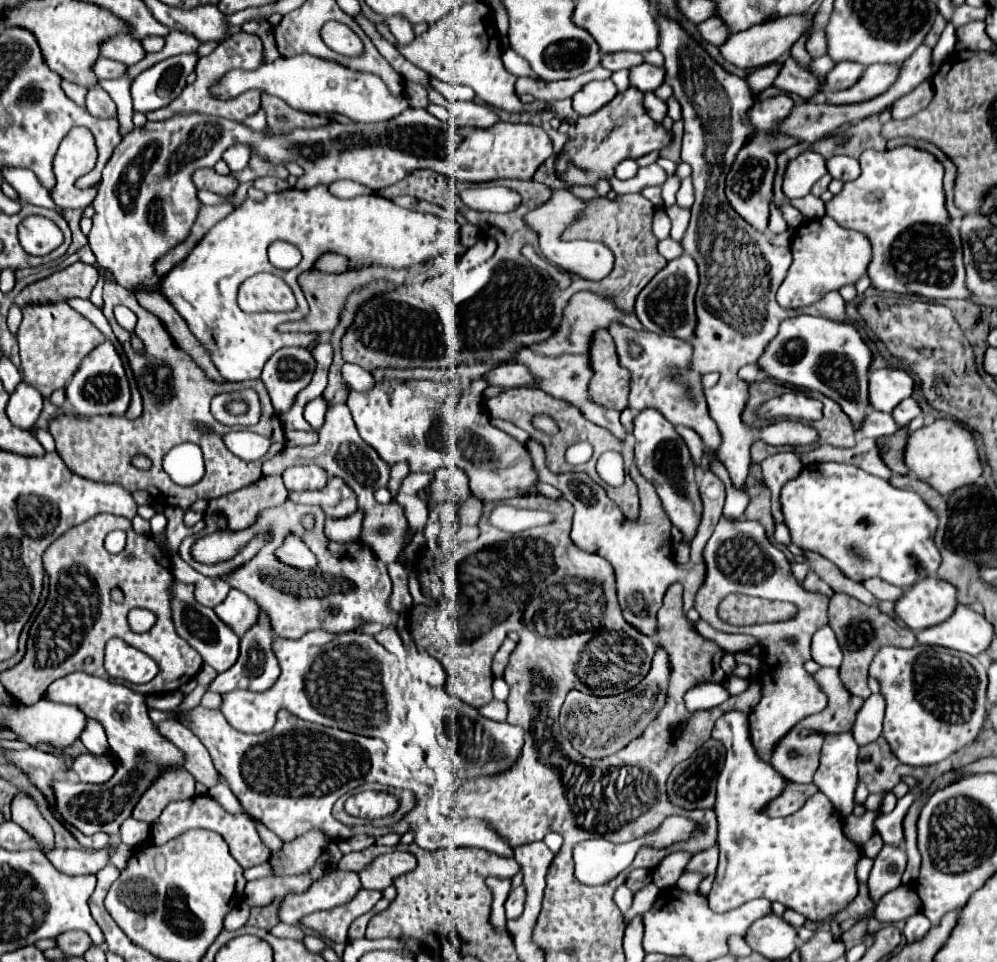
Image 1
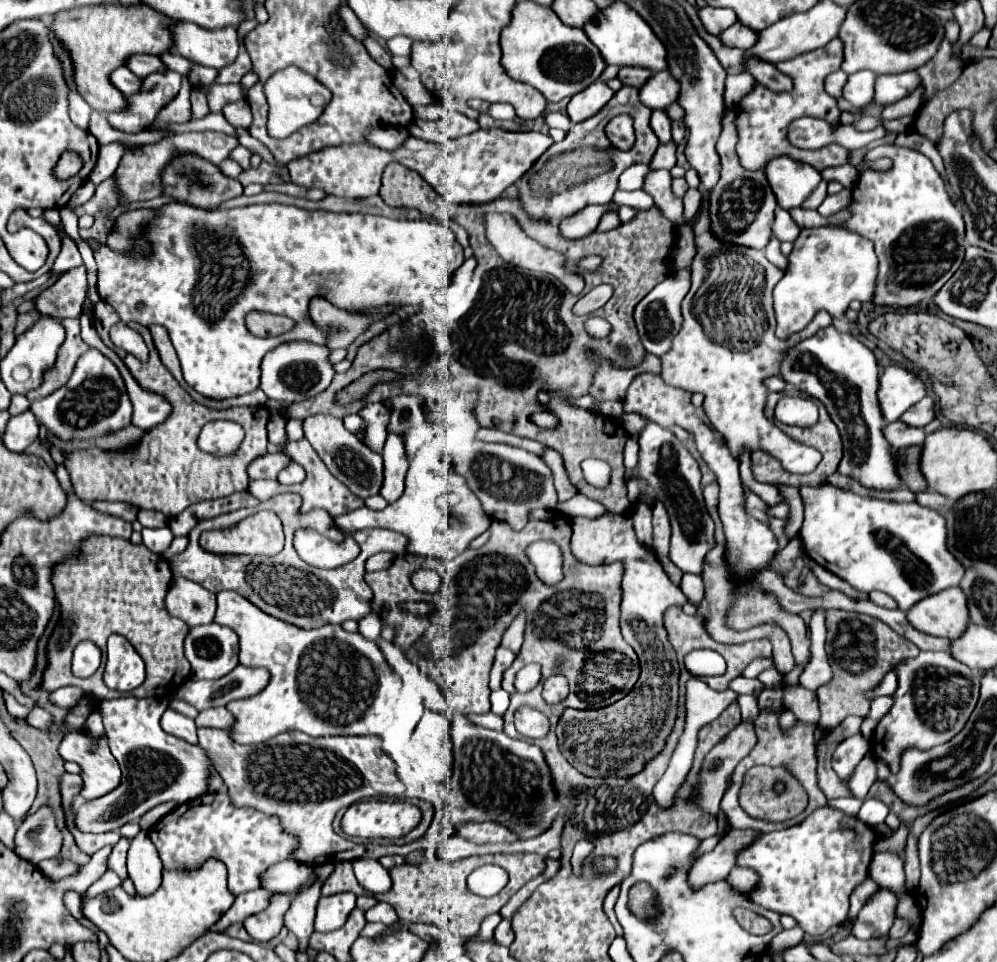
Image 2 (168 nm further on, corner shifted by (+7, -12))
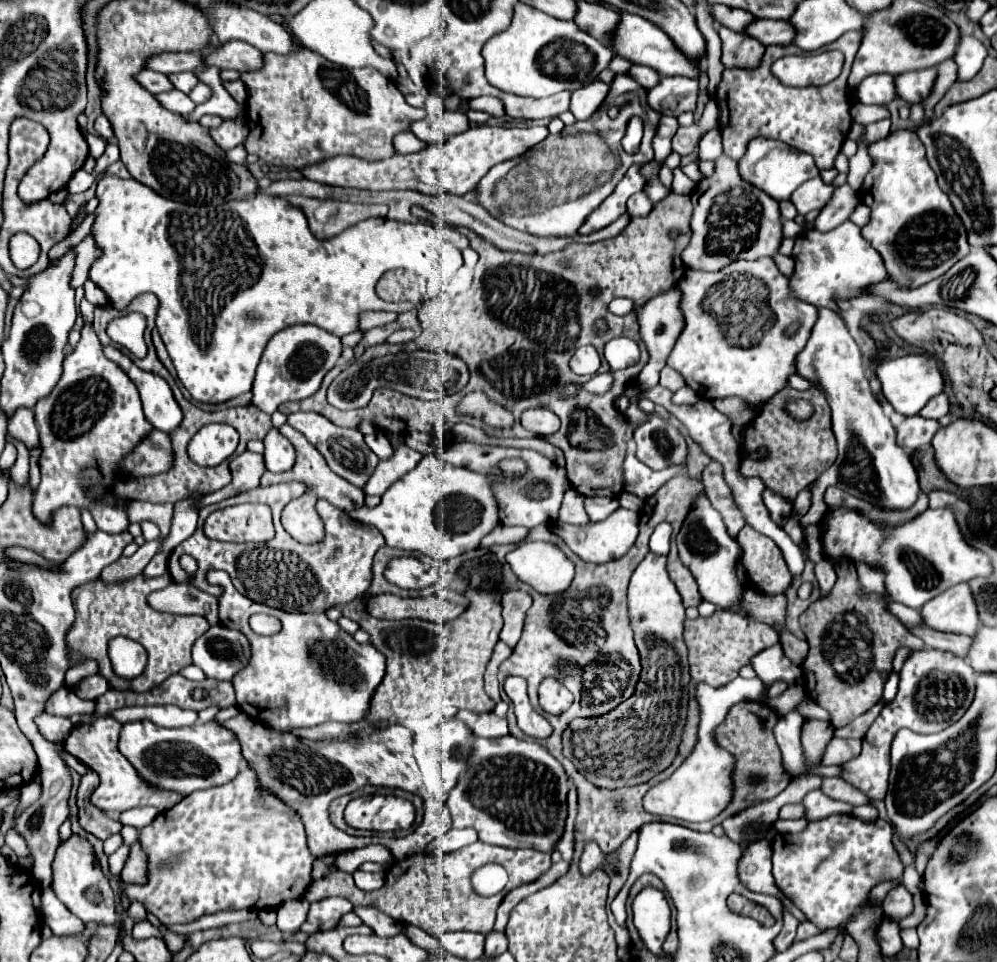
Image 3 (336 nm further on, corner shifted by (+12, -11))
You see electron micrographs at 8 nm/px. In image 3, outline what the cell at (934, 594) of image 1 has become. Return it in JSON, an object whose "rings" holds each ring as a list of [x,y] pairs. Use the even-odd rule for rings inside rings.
{"rings":[[[958,583],[932,601],[928,601],[922,609],[922,619],[928,627],[936,631],[976,635],[980,627],[978,607],[968,583]]]}

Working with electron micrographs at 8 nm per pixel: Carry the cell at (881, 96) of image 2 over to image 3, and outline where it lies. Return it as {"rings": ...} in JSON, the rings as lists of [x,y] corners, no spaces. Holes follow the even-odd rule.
{"rings":[[[922,69],[914,73],[902,73],[896,77],[898,81],[898,97],[908,103],[924,101],[934,87],[936,69]]]}

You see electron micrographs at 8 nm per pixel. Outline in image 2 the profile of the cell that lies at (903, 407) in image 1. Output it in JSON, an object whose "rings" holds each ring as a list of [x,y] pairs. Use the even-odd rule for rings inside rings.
{"rings":[[[923,398],[921,402],[913,404],[907,414],[903,414],[899,420],[911,428],[923,428],[925,424],[929,424],[935,418],[933,412],[933,400],[931,398]]]}

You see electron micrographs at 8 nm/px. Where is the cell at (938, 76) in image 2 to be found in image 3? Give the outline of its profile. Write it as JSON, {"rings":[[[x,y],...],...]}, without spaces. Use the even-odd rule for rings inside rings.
{"rings":[[[950,59],[938,67],[938,85],[934,85],[934,93],[930,93],[930,97],[922,103],[926,107],[926,119],[932,117],[934,105],[944,97],[944,93],[950,89],[954,81],[956,81],[956,63],[954,59]]]}

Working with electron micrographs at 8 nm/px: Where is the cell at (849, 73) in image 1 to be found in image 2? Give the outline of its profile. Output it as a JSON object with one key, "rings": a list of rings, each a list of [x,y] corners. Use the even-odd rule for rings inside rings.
{"rings":[[[863,70],[857,74],[851,74],[843,86],[843,98],[851,102],[853,106],[861,108],[871,102],[873,98],[873,84],[875,84],[875,74]]]}

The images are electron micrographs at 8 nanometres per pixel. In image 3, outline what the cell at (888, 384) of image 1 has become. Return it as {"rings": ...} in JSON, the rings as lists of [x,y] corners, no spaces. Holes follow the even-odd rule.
{"rings":[[[906,355],[898,359],[882,359],[876,361],[876,373],[882,383],[882,393],[888,399],[888,403],[900,413],[900,415],[916,415],[920,409],[936,395],[944,391],[944,377],[938,365],[938,359],[930,355]]]}

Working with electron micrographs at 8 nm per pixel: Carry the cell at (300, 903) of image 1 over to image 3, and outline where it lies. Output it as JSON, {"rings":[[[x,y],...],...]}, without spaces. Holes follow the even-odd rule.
{"rings":[[[328,897],[328,899],[316,901],[310,905],[308,919],[300,927],[300,931],[312,935],[318,931],[334,929],[338,925],[340,917],[346,915],[348,911],[352,911],[352,905],[350,905],[350,901],[346,901],[342,897]]]}

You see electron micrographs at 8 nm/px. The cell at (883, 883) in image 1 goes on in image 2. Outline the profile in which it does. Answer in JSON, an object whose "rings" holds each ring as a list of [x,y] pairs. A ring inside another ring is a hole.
{"rings":[[[879,888],[867,900],[867,906],[863,906],[861,912],[857,914],[851,934],[861,940],[887,936],[889,928],[895,922],[895,906],[897,906],[895,892],[891,892],[887,888]]]}

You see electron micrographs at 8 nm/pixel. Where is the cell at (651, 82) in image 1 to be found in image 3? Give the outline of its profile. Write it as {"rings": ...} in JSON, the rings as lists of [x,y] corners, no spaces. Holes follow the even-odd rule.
{"rings":[[[662,77],[662,81],[654,89],[648,89],[648,105],[652,109],[656,109],[658,113],[662,113],[662,115],[678,117],[680,113],[694,111],[696,109],[696,101],[698,101],[698,79],[690,79],[690,77]]]}

